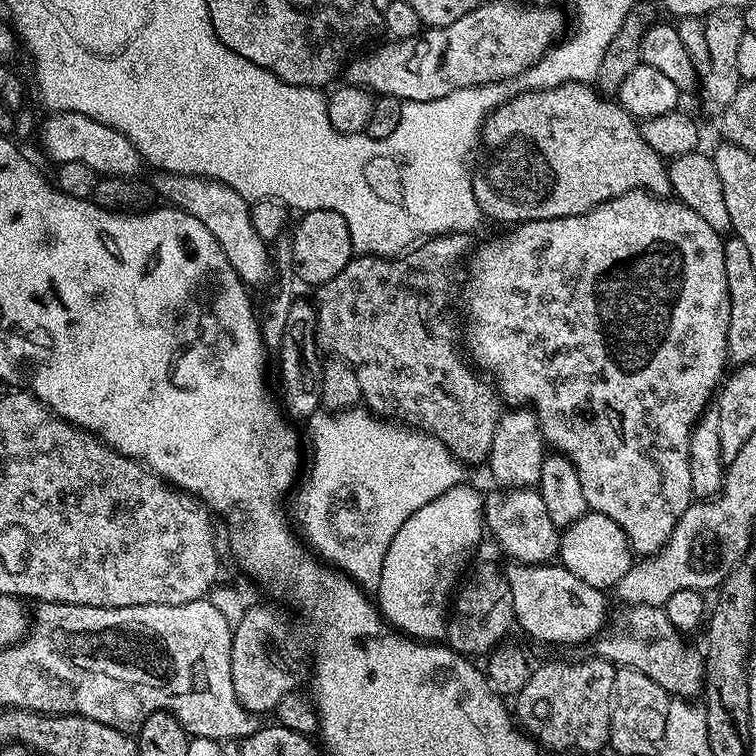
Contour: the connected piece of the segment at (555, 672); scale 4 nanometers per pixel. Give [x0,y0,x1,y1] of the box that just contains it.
[514,660,617,752]

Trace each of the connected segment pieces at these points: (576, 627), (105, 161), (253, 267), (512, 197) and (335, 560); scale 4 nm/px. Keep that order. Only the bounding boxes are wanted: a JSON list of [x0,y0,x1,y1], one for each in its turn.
[[506,562,606,644],[40,112,142,177],[154,172,272,285],[472,83,672,226],[290,406,465,590]]

